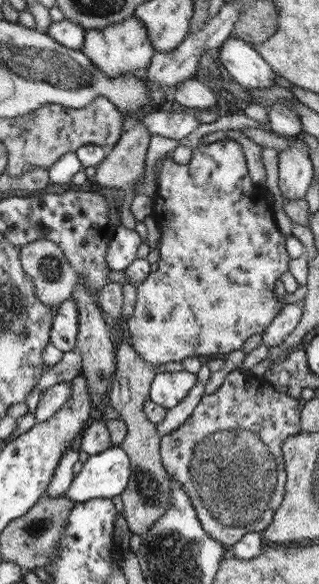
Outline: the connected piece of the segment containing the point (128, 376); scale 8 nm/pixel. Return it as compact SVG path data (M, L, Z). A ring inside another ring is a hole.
M119 342L115 344L115 356L117 356L117 372L115 372L115 380L109 388L109 404L115 410L115 414L119 416L119 420L125 424L127 434L123 438L123 442L119 444L119 448L127 454L129 458L129 484L125 488L125 492L121 494L123 500L123 516L127 520L127 526L133 534L145 534L157 518L161 518L163 510L167 508L167 494L169 494L169 478L167 478L167 470L161 464L161 456L159 456L159 442L161 442L161 434L157 430L155 424L151 424L145 416L145 402L149 398L149 386L155 378L155 374L167 372L185 372L181 362L167 362L161 364L157 368L147 366L147 362L143 362L133 346L129 342Z

